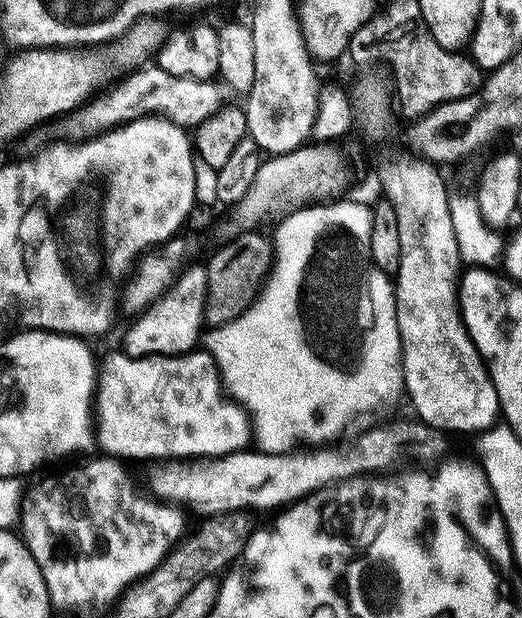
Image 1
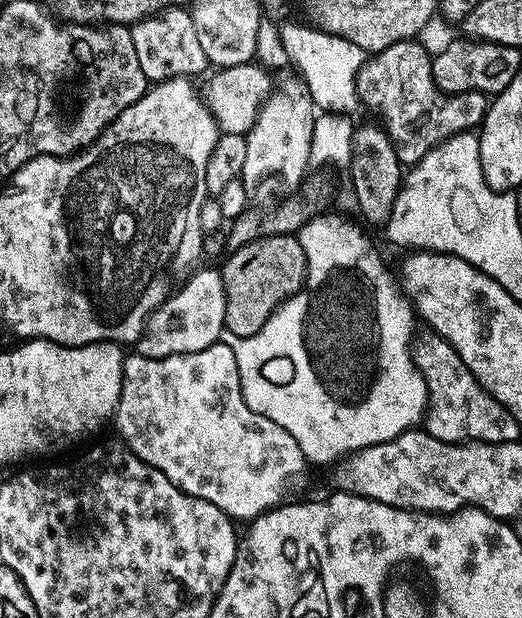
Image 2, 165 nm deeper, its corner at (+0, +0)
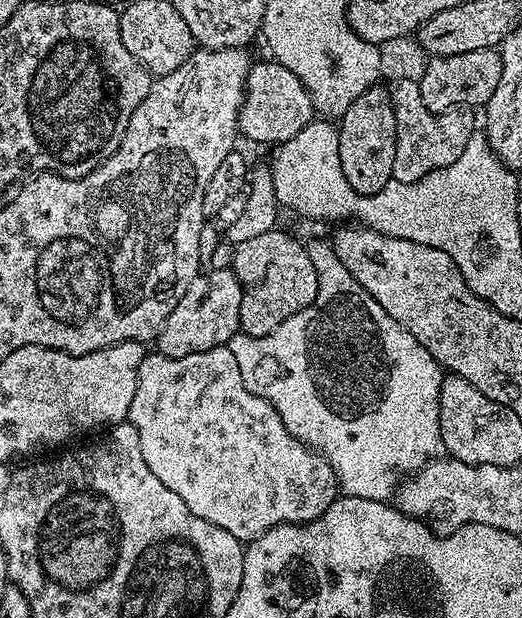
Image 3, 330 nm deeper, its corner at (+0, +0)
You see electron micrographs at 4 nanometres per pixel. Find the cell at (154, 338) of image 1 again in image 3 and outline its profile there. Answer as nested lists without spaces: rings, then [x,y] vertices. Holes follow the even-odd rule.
[[[231,270],[209,271],[196,276],[160,329],[159,355],[186,358],[186,354],[198,354],[202,350],[227,345],[240,332],[243,293],[238,278]]]

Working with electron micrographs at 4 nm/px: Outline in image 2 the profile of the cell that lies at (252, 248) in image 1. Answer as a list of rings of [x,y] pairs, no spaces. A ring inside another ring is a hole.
[[[295,235],[260,237],[252,242],[247,242],[240,249],[229,251],[227,258],[228,261],[225,262],[224,268],[219,269],[226,290],[224,327],[236,336],[258,334],[258,330],[262,330],[262,326],[266,326],[266,322],[273,316],[277,308],[304,287],[304,279],[308,277],[306,254]]]

